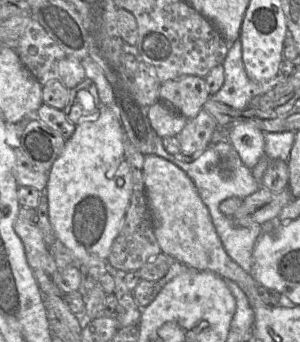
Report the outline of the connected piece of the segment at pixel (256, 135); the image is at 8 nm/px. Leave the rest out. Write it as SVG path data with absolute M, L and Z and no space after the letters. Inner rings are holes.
M239 122L230 126L227 141L237 151L243 164L250 169L265 156L265 132L254 122Z

